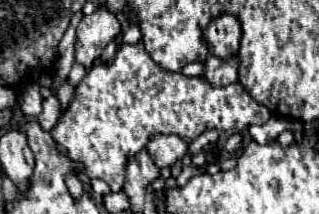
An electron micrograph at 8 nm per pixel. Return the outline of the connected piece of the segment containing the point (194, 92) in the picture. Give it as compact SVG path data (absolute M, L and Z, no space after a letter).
M123 44L113 60L97 64L77 84L75 98L51 130L61 154L83 164L87 178L101 178L113 192L123 188L125 162L137 154L157 134L177 134L187 142L205 130L217 128L217 150L227 139L251 124L265 124L271 112L255 102L237 82L229 86L211 86L205 78L189 78L183 72L159 68L143 44Z

